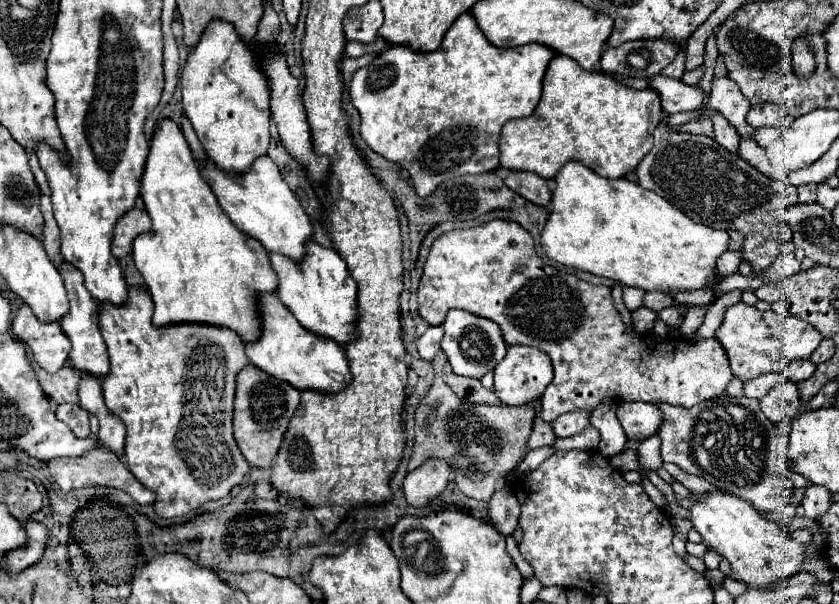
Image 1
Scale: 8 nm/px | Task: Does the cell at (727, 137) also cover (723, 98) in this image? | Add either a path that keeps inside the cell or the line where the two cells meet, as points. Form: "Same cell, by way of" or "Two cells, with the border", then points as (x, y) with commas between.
Two cells, with the border (708, 108), (721, 113), (735, 127), (739, 137), (742, 138)

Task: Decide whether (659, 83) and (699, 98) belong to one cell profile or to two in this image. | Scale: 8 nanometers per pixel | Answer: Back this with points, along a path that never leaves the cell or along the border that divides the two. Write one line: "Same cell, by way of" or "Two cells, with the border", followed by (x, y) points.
Same cell, by way of (679, 90)

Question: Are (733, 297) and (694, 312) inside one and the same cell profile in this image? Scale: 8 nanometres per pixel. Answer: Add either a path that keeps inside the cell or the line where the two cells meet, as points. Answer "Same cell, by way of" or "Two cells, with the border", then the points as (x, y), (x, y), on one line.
Two cells, with the border (690, 339), (701, 328), (708, 306)

